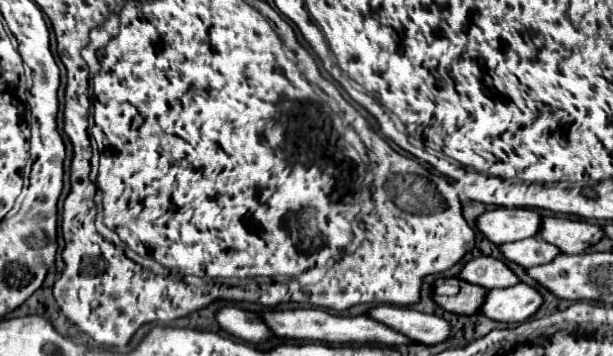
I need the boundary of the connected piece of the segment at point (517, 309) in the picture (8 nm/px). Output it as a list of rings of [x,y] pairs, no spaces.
[[[516,284],[512,288],[488,290],[482,314],[498,322],[524,322],[534,316],[542,304],[544,298],[536,288]]]

